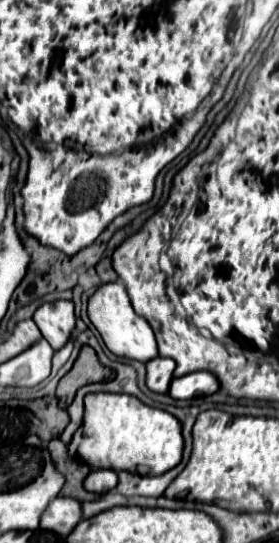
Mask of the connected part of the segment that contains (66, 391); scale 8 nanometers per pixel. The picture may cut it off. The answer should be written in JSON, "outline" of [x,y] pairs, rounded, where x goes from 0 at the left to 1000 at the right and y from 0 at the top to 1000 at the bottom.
{"outline":[[[305,635],[262,672],[262,680],[211,702],[204,709],[204,731],[211,731],[211,746],[226,753],[240,753],[262,735],[269,735],[269,724],[297,713],[297,709],[319,709],[319,705],[348,705],[348,702],[369,702],[376,698],[376,676],[355,669],[348,661],[348,650],[333,639]]]}

